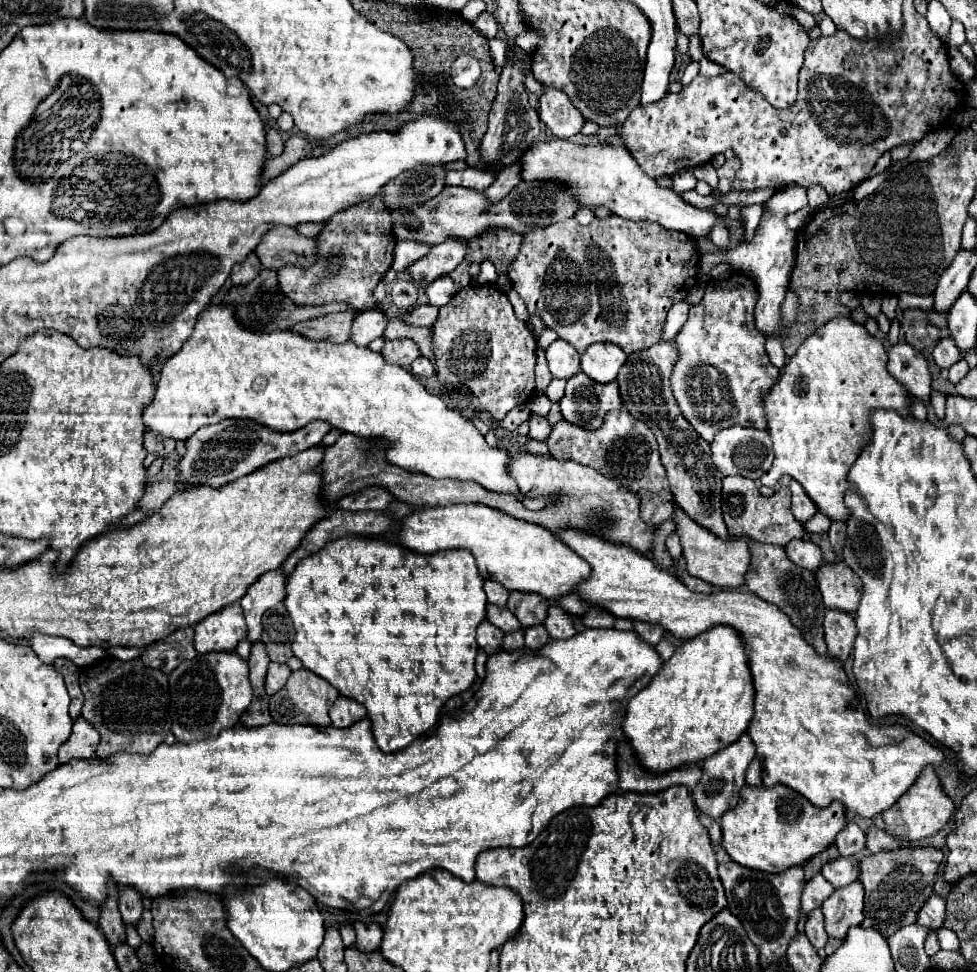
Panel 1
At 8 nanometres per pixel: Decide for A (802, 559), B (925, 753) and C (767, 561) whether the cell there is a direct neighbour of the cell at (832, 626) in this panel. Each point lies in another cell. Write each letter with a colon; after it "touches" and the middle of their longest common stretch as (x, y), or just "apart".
A: apart
B: touches (835, 657)
C: touches (824, 633)

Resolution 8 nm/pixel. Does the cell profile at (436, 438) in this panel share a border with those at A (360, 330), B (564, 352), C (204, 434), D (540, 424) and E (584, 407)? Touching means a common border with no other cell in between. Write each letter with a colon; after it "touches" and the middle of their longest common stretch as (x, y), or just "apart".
A: touches (357, 344)
B: apart
C: touches (262, 424)
D: apart
E: apart

